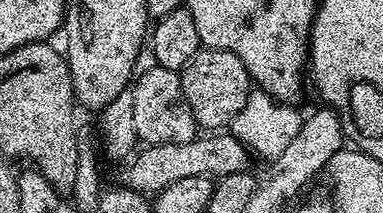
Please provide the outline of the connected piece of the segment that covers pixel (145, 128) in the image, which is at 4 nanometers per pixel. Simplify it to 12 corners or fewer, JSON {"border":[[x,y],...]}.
{"border":[[150,66],[133,81],[139,141],[179,144],[200,129],[179,73]]}

